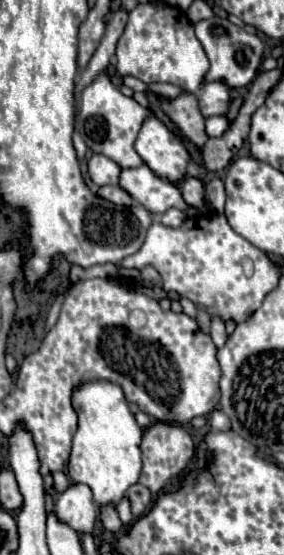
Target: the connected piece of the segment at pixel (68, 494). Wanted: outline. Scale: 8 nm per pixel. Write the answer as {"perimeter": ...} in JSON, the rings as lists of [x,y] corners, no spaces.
{"perimeter":[[[71,483],[55,501],[55,511],[75,527],[79,535],[91,533],[97,519],[97,507],[93,503],[93,493],[83,483]]]}

